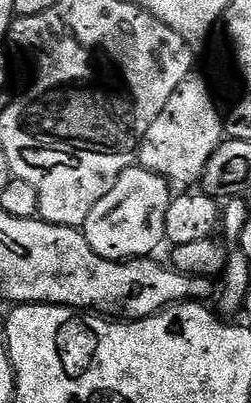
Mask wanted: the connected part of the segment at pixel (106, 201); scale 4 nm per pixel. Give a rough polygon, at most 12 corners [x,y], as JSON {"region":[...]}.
{"region":[[138,164],[81,229],[97,256],[154,255],[173,190]]}

